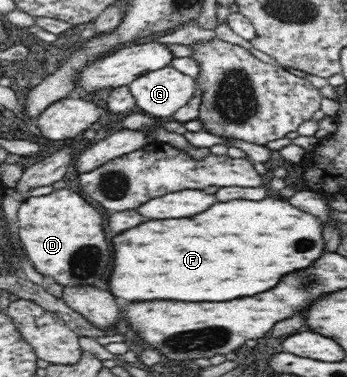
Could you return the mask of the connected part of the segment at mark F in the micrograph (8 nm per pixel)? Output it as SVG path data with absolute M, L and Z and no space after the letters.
M263 198L259 202L255 200L229 200L229 202L219 202L213 204L209 210L195 214L191 218L183 218L183 220L151 220L141 224L139 228L131 228L129 232L123 232L119 236L113 238L113 246L115 246L115 264L113 264L113 274L109 278L109 288L115 297L125 299L131 302L141 302L141 300L183 300L183 302L225 302L225 300L235 300L235 298L243 298L243 296L255 296L259 292L271 290L275 284L279 284L279 280L291 272L297 270L305 270L309 268L319 256L327 252L325 249L325 241L323 240L323 224L320 220L305 212L299 210L295 206L291 206L289 202L281 200L281 198Z

